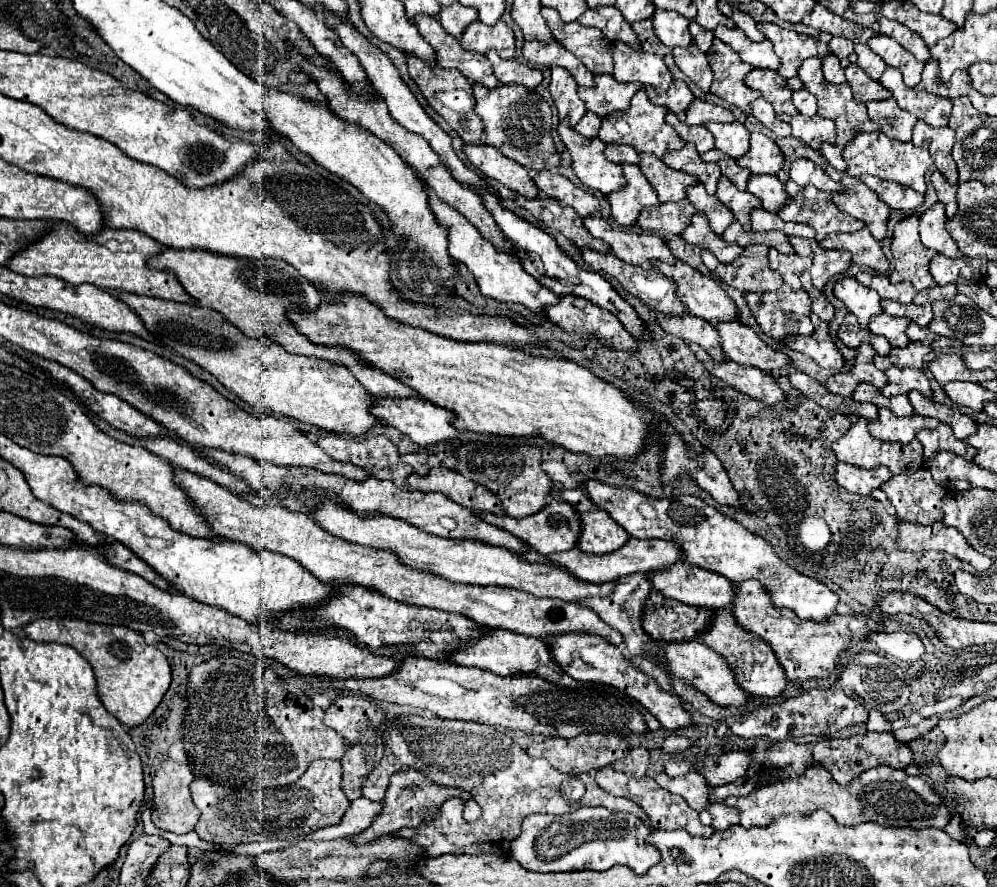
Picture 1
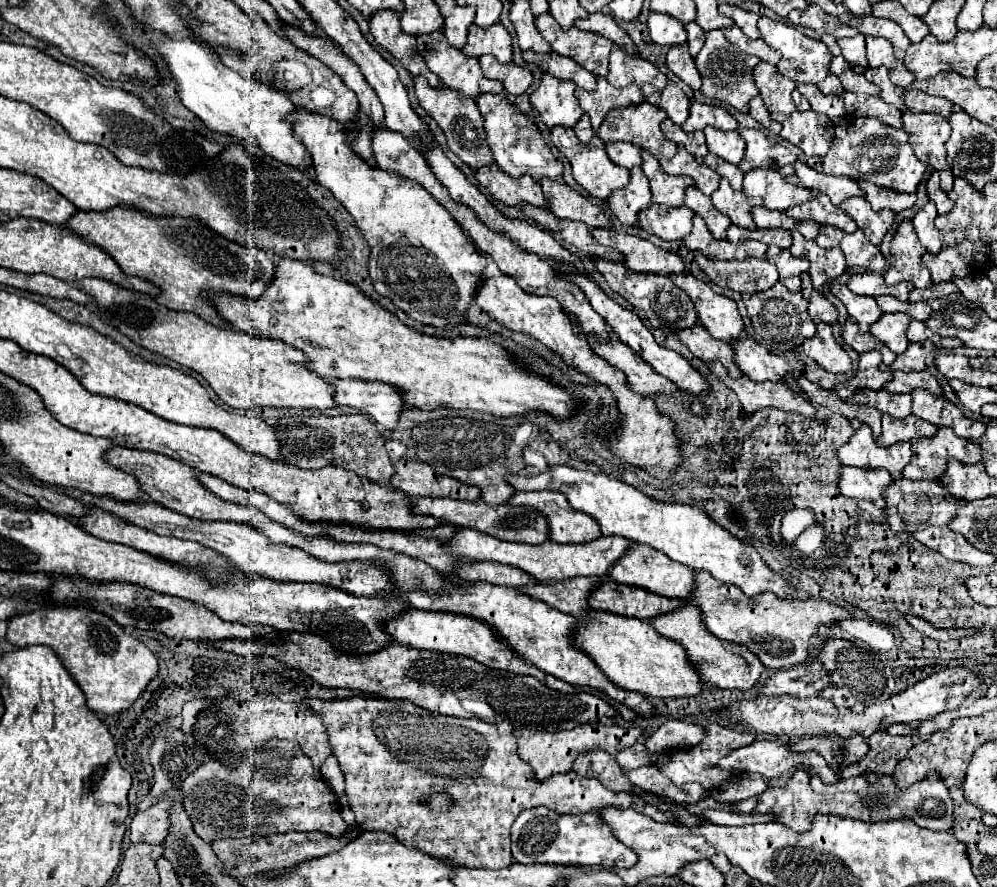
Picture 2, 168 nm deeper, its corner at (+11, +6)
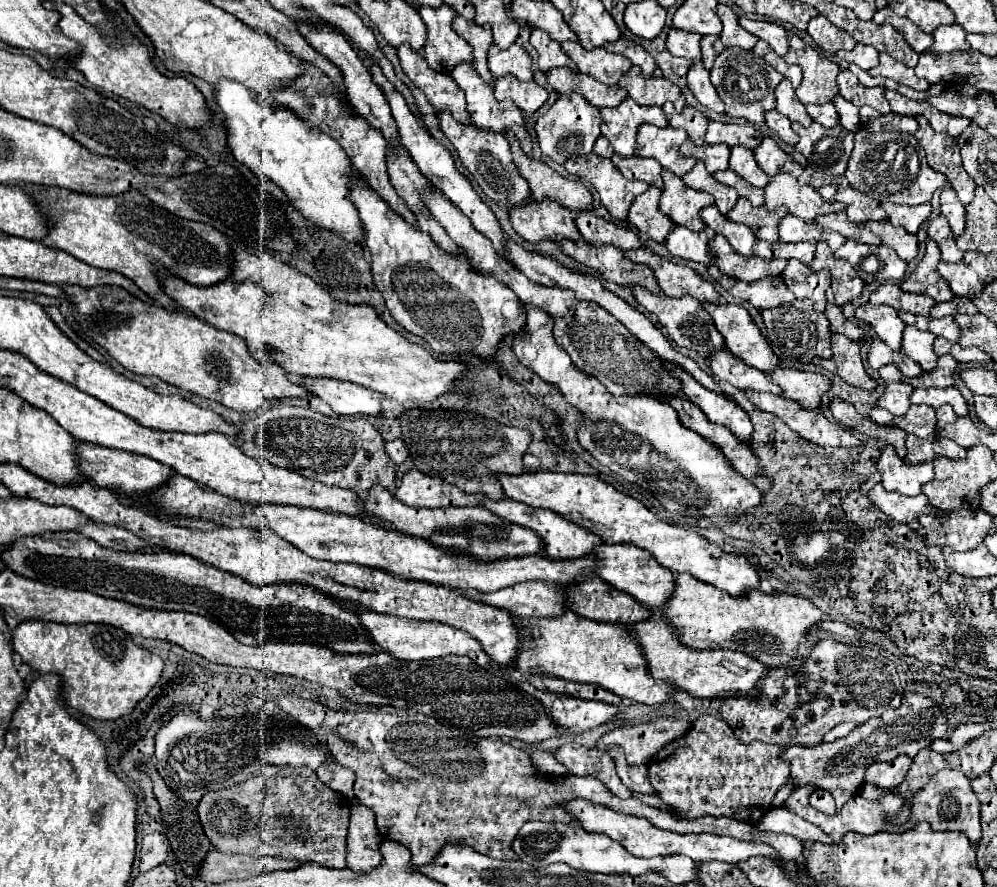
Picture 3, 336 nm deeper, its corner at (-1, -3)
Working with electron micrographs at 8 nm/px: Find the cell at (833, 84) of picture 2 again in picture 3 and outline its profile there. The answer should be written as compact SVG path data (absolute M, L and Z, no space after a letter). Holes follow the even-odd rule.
M837 95L837 97L833 99L833 105L837 107L837 113L839 113L841 125L847 127L851 133L855 133L857 127L859 127L859 109L853 107L849 101L843 101L841 95Z

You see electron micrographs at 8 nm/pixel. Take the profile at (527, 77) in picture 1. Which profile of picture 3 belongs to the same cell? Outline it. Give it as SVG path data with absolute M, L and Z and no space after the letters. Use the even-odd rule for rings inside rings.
M501 77L495 81L495 99L497 101L513 101L527 117L531 117L545 101L549 93L539 87L535 81L521 83L515 77Z

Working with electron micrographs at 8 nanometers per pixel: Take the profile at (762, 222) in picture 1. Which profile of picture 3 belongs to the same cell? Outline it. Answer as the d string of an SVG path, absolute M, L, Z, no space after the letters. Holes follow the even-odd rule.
M787 215L781 223L779 223L779 237L785 243L799 243L799 241L821 241L823 235L817 229L815 223L811 221L803 221L795 215Z

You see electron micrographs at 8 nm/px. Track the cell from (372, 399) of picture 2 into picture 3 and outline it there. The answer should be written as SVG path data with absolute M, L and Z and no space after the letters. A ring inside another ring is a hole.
M303 377L299 379L299 385L303 385L311 395L323 399L337 415L373 415L377 417L381 413L379 405L379 393L339 381L339 379L317 379L317 377Z

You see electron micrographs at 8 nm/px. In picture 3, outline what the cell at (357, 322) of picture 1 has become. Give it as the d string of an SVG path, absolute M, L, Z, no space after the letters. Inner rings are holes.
M235 247L235 273L231 273L227 281L221 281L221 285L211 285L211 289L195 289L195 285L183 285L183 281L179 281L177 277L163 277L163 285L167 285L167 293L171 293L175 301L179 301L179 307L203 319L205 323L211 323L215 329L241 337L257 361L267 359L271 363L277 363L291 375L341 379L373 389L399 403L429 403L453 391L455 379L467 369L463 363L433 359L431 353L421 345L403 339L397 331L385 325L373 307L343 305L329 299L329 293L315 285L311 277L299 273L297 269L289 267L279 257L269 253L247 253Z

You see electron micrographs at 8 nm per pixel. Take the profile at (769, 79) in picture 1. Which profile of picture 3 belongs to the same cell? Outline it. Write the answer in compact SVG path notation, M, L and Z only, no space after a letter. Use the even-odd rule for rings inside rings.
M783 79L777 89L775 89L775 99L777 99L777 111L783 113L789 121L801 123L801 125L811 125L811 117L807 117L807 111L803 103L795 97L795 89L789 79Z

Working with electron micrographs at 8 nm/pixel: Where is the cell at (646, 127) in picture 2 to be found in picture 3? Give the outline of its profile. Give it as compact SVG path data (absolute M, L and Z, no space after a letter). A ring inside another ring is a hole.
M641 125L635 155L655 159L663 169L669 169L675 175L683 177L697 163L695 157L683 157L679 153L679 145L685 139L687 139L685 129L673 129L673 127L659 129L655 125Z

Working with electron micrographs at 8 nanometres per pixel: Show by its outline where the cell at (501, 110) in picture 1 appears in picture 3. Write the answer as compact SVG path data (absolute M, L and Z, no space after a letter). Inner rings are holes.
M507 133L507 141L511 145L513 163L517 165L519 173L527 179L535 201L557 201L559 205L573 211L593 209L593 195L589 189L585 189L585 185L579 179L563 179L563 175L559 175L549 165L535 161L533 157L527 157L519 141L515 141L511 133Z

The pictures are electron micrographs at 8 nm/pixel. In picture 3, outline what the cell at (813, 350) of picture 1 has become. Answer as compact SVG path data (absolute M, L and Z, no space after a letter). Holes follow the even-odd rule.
M833 335L831 339L831 351L833 357L825 359L821 365L833 375L839 375L843 381L847 381L853 387L873 391L877 387L877 381L871 379L863 367L861 351L855 341L849 341L843 335Z

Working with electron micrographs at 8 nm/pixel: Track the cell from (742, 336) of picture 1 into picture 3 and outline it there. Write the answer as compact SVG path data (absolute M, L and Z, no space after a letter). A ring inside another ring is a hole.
M777 367L771 381L783 389L783 397L797 401L803 409L817 409L821 397L831 389L831 379L821 373Z

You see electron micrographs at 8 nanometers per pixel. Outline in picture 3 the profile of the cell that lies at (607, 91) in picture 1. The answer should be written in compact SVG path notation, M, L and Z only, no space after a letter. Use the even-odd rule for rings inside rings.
M629 97L613 107L613 109L601 109L601 133L611 141L613 149L621 157L633 157L635 155L635 139L639 125L649 123L657 127L667 127L667 117L661 107L643 107L635 105Z

